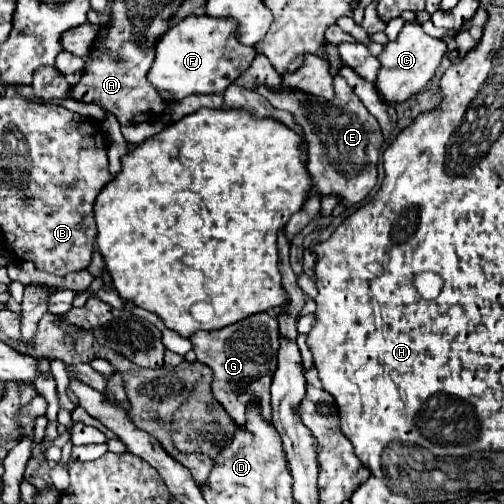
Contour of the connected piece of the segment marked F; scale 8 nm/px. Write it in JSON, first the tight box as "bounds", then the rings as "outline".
{"bounds":[147,14,255,102],"outline":[[[189,14],[179,20],[157,46],[155,62],[147,78],[157,86],[159,94],[167,100],[179,102],[191,94],[217,94],[221,96],[241,72],[245,72],[253,58],[255,48],[245,46],[237,38],[237,22],[233,18],[211,18],[207,14]]]}

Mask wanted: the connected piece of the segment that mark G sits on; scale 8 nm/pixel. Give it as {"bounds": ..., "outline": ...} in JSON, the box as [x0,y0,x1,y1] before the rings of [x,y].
{"bounds":[191,312,279,428],"outline":[[[259,312],[253,314],[241,322],[235,322],[227,328],[221,330],[213,330],[213,332],[199,332],[195,336],[191,336],[193,342],[193,352],[197,354],[197,362],[207,364],[213,370],[213,382],[211,382],[211,394],[215,396],[215,400],[225,408],[225,412],[229,414],[229,418],[235,422],[235,426],[243,428],[245,426],[245,410],[251,404],[259,404],[261,416],[265,422],[273,422],[273,412],[271,412],[271,394],[269,394],[269,386],[275,374],[275,366],[277,366],[277,348],[279,348],[279,326],[277,326],[277,318],[273,314],[267,312]]]}

